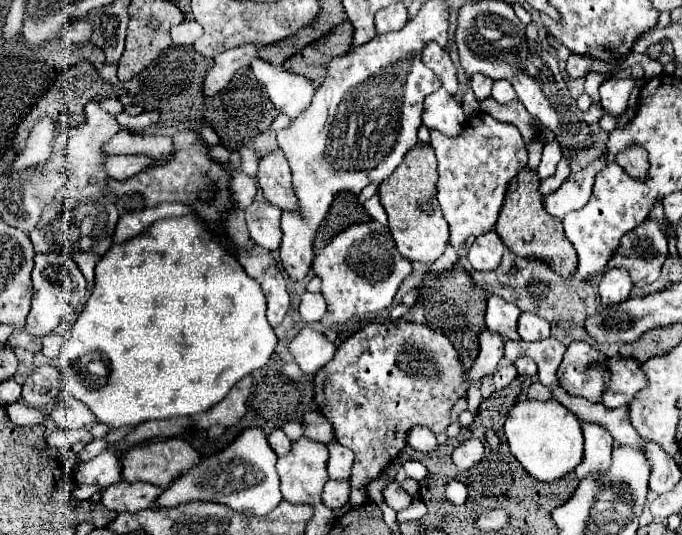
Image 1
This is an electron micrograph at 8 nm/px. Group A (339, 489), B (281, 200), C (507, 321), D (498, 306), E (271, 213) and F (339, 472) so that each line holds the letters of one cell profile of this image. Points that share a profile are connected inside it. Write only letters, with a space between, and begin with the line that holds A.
A
B
C D
E
F

